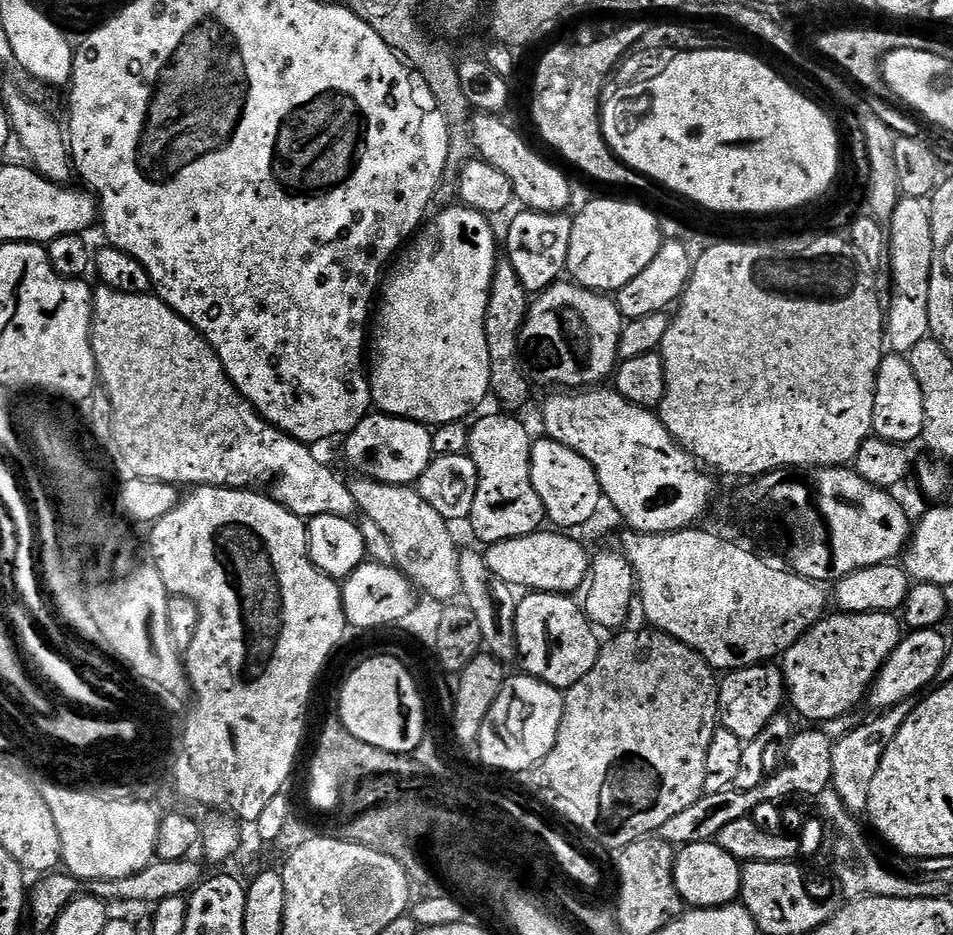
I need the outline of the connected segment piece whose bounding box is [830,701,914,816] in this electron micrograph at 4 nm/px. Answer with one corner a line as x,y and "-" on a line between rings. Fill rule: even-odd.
904,701
894,707
881,711
878,717
856,727
833,743
831,750
831,789
846,806
849,813
863,815
868,808
869,788
881,764
882,754
894,740
894,734
902,726
902,722
912,713
913,703

